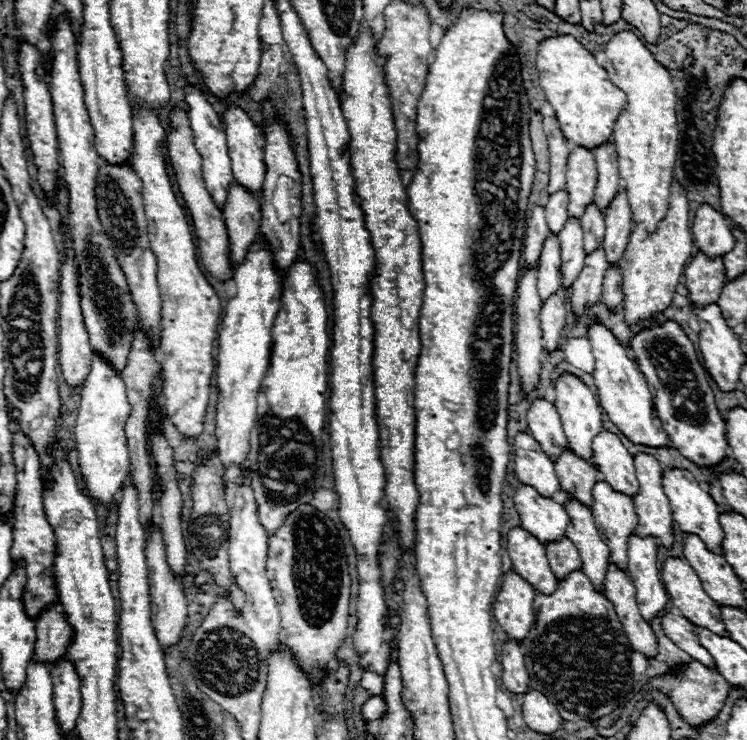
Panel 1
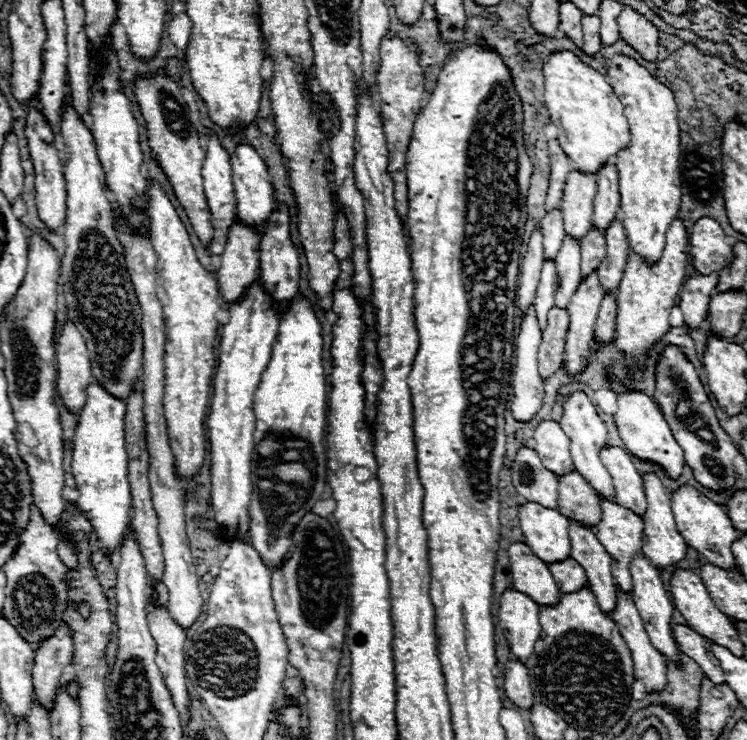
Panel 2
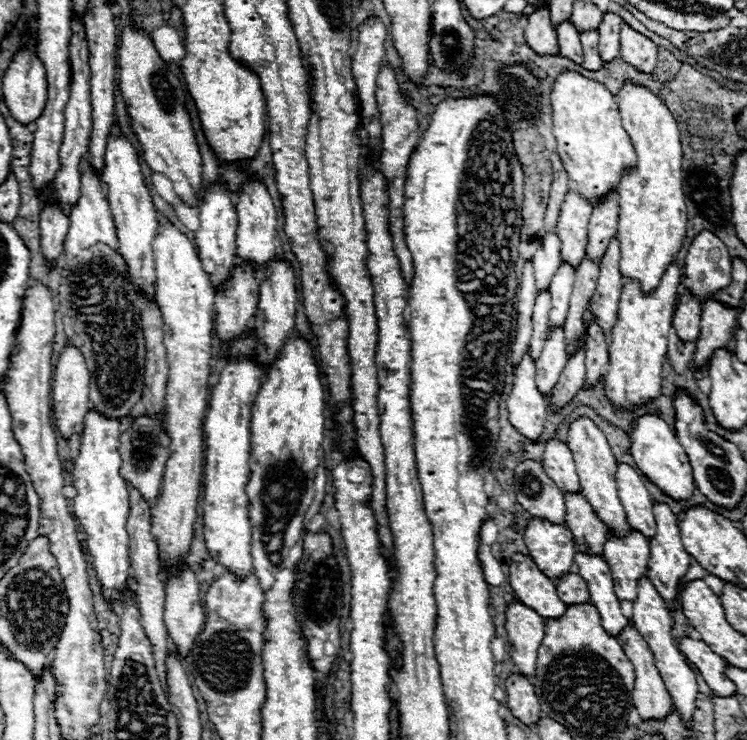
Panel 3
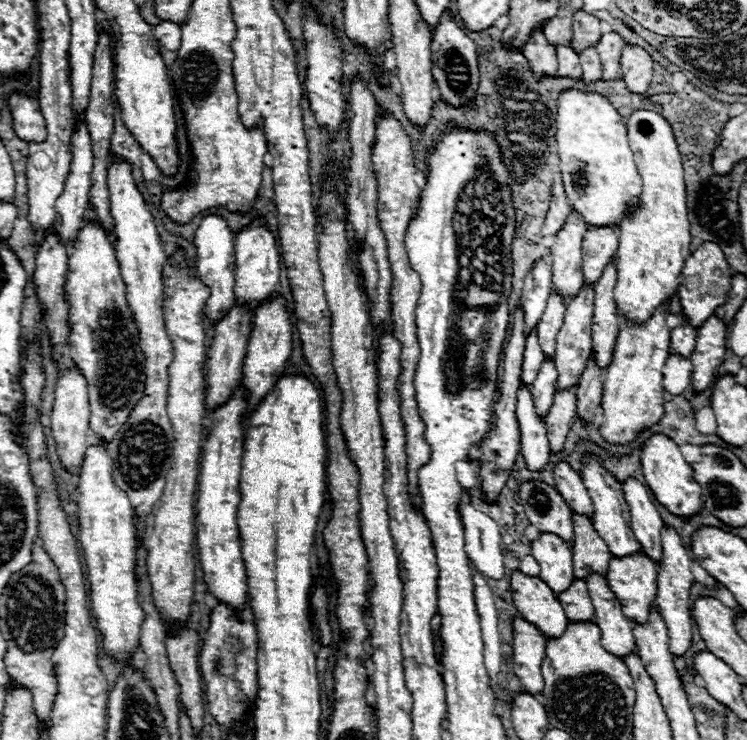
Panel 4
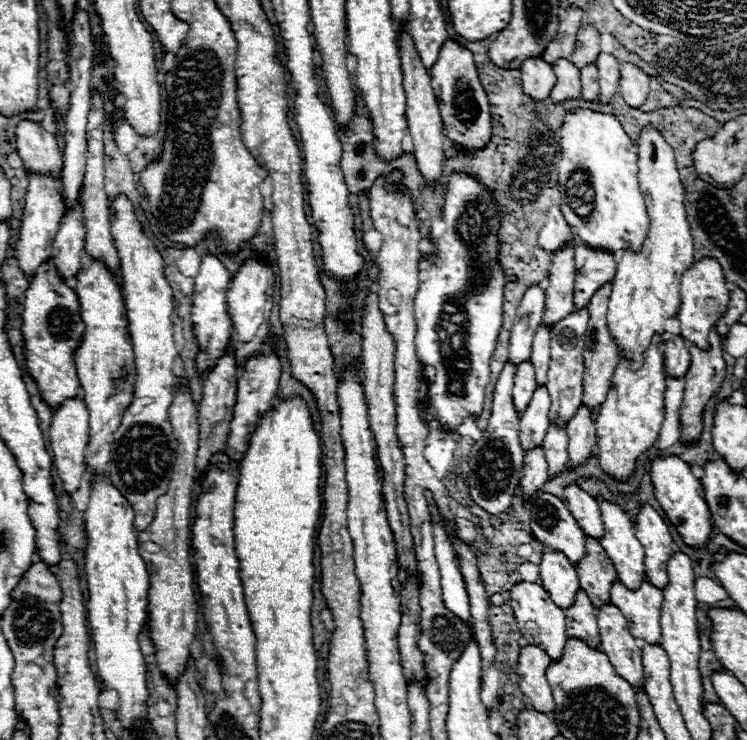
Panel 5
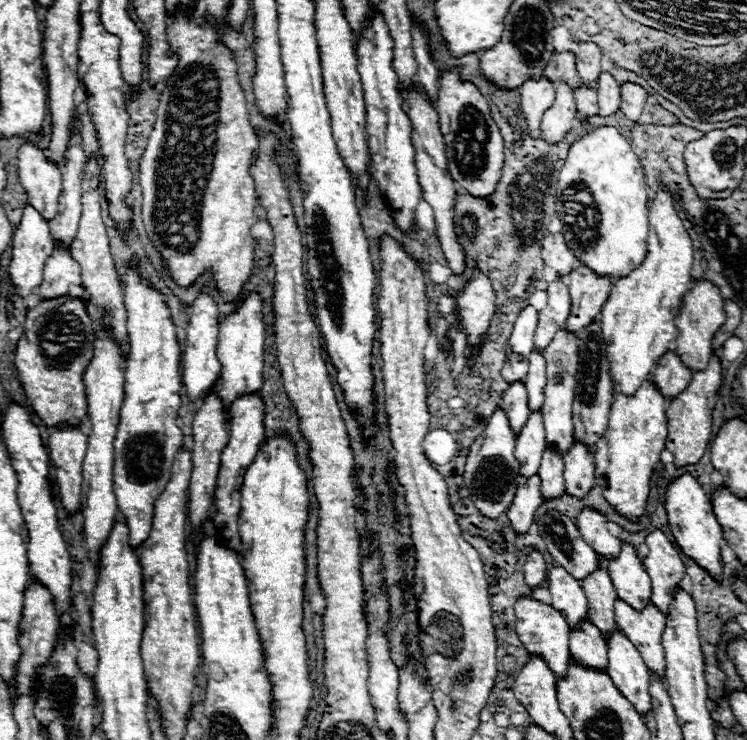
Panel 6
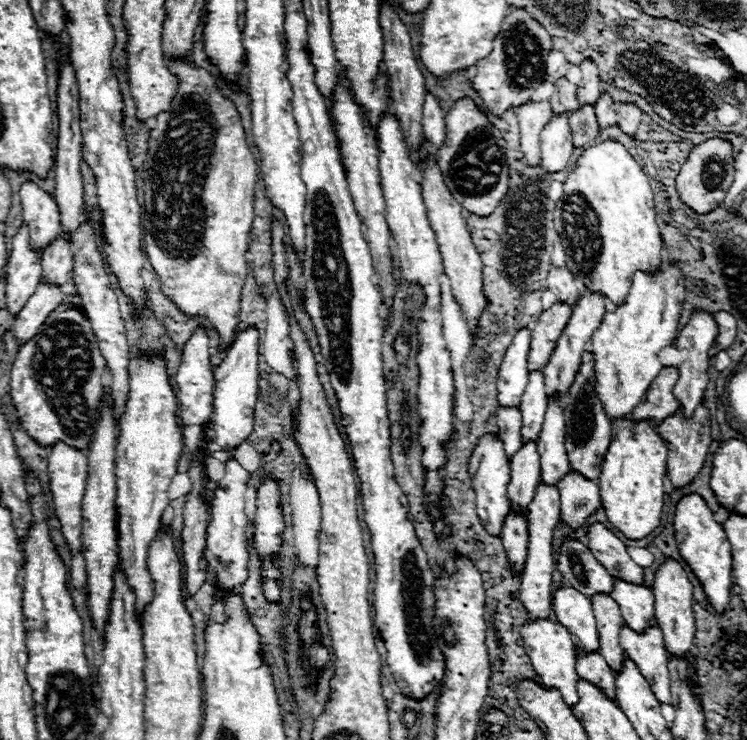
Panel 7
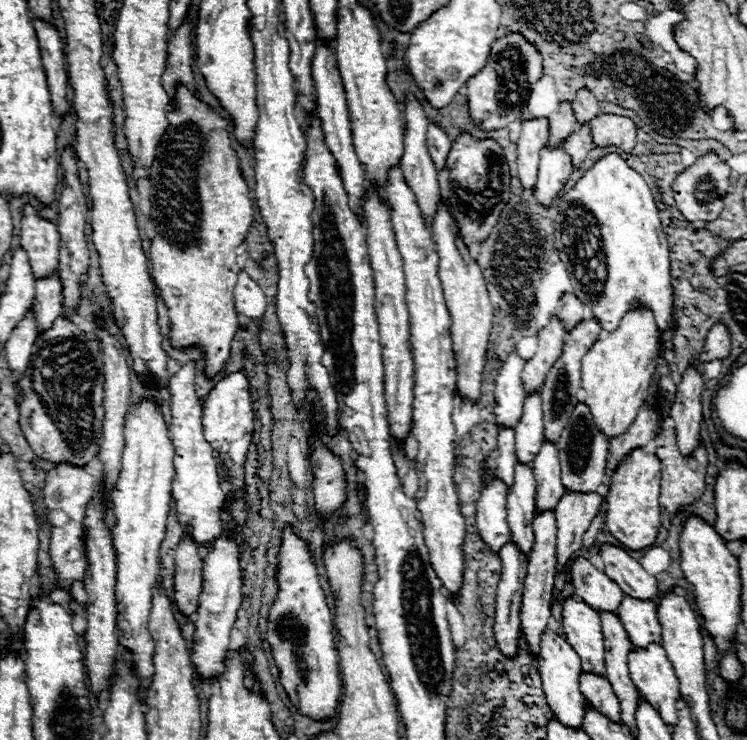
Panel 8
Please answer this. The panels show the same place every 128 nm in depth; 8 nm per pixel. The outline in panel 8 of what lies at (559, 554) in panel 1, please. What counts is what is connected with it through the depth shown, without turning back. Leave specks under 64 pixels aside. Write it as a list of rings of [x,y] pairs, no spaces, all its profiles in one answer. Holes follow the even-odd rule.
[[[580,672],[580,690],[586,700],[594,704],[596,710],[608,714],[610,720],[620,722],[620,702],[612,690],[606,676],[596,676],[594,672]]]

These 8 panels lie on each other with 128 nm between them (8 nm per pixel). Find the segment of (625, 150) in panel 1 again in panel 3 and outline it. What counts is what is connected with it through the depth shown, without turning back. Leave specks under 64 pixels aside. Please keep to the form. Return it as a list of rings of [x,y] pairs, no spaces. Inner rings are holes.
[[[624,82],[616,102],[624,130],[636,150],[636,166],[632,170],[624,170],[616,186],[620,196],[620,272],[624,278],[642,280],[642,288],[650,292],[660,284],[666,266],[676,258],[686,232],[688,216],[682,192],[680,132],[664,100],[652,94],[646,86]]]

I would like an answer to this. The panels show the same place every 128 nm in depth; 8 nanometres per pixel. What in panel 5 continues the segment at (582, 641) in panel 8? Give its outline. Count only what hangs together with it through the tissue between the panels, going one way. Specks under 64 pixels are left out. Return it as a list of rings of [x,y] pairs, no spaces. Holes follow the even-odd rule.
[[[544,550],[542,562],[542,586],[552,596],[552,602],[560,608],[568,608],[574,602],[574,594],[578,592],[578,574],[570,560],[556,550]]]

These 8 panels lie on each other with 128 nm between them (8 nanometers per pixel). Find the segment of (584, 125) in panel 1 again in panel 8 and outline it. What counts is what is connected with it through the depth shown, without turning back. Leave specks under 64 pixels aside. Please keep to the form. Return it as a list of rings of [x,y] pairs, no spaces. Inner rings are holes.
[[[612,152],[598,158],[576,186],[562,194],[554,222],[556,250],[572,280],[572,292],[592,308],[606,332],[620,324],[636,300],[654,312],[660,332],[674,324],[670,254],[658,208],[646,180],[620,154]]]

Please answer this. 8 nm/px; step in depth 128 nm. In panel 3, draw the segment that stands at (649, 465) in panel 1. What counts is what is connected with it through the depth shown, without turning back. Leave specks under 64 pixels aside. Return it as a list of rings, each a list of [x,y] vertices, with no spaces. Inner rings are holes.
[[[654,502],[654,516],[656,516],[656,536],[650,538],[650,560],[648,560],[648,576],[652,580],[652,584],[658,588],[660,596],[672,604],[672,600],[678,596],[678,588],[680,588],[680,578],[686,574],[692,556],[686,552],[682,538],[680,538],[680,530],[678,530],[678,518],[676,514],[664,504],[664,502]]]

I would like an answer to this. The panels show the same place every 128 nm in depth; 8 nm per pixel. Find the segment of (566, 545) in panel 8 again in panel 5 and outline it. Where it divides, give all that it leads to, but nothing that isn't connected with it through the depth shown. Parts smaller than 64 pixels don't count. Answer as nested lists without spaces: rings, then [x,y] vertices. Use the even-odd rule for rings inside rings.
[[[584,404],[574,412],[572,420],[568,422],[568,456],[572,466],[580,466],[586,462],[592,446],[596,444],[596,426],[590,414],[590,408]]]

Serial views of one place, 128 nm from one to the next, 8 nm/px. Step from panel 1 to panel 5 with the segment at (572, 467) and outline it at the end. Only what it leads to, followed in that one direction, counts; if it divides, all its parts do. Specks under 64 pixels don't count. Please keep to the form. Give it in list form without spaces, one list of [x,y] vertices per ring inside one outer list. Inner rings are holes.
[[[586,536],[586,554],[576,564],[580,588],[590,596],[594,608],[610,602],[610,586],[616,580],[616,568],[600,542]]]

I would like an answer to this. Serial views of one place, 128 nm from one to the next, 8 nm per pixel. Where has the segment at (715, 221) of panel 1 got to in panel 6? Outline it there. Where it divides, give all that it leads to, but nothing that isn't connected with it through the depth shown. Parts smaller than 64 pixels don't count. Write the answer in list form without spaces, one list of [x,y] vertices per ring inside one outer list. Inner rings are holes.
[[[694,280],[692,288],[684,294],[684,306],[680,310],[680,316],[676,316],[676,326],[680,336],[676,338],[676,354],[682,358],[682,362],[692,370],[704,370],[710,352],[712,352],[712,336],[718,332],[718,328],[724,324],[724,298],[720,296],[720,290],[712,286],[708,280]]]

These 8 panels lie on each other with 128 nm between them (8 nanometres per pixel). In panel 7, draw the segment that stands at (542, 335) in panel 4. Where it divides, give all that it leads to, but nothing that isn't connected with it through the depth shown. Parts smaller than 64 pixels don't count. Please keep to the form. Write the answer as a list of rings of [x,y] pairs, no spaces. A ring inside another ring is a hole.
[[[530,372],[530,382],[524,390],[524,398],[520,402],[522,412],[522,442],[536,440],[546,414],[548,396],[544,390],[544,372]]]

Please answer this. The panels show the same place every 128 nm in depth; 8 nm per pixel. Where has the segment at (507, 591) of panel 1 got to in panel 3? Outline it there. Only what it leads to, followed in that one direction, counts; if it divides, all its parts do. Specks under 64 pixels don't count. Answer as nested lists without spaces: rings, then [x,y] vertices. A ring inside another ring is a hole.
[[[512,602],[506,608],[506,632],[510,640],[510,656],[518,672],[532,676],[538,646],[544,638],[544,618],[522,602]]]

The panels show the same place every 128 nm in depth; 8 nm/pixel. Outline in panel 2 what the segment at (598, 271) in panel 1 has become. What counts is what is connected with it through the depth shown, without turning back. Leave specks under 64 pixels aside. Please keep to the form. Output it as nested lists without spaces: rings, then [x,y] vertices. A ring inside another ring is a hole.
[[[594,270],[590,272],[586,280],[580,282],[578,290],[574,292],[566,308],[570,314],[570,326],[566,334],[566,354],[564,356],[568,362],[568,370],[572,374],[584,366],[584,356],[590,350],[596,314],[598,314],[602,296],[604,296],[604,290],[598,280],[598,270]]]

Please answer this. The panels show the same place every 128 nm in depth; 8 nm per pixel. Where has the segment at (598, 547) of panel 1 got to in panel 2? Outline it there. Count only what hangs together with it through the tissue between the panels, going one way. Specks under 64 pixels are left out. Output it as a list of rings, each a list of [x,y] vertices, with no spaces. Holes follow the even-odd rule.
[[[570,520],[568,534],[572,540],[572,556],[586,570],[588,586],[592,588],[596,602],[604,612],[612,612],[616,606],[616,584],[610,570],[610,554],[590,526]]]

